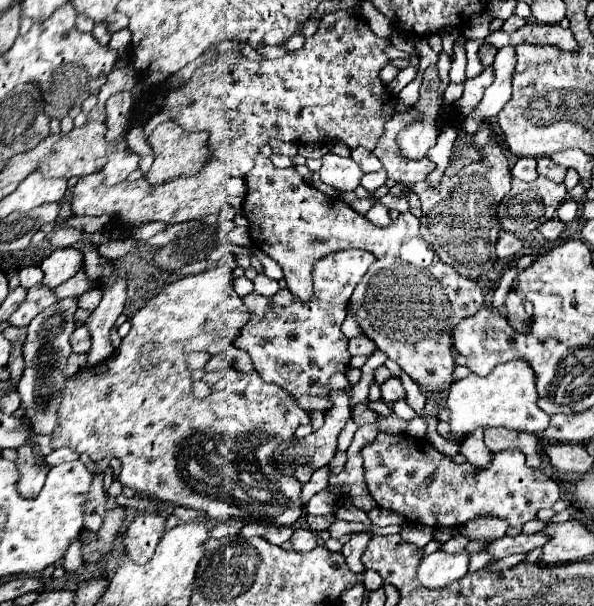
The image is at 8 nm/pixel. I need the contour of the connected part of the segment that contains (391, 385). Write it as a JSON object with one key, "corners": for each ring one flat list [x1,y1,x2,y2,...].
{"corners":[[390,377,390,379,382,385,382,399,384,399,386,403,394,403,394,401,402,399,404,395,406,395,406,391,404,391,404,387,402,387,402,383,400,383,398,377]]}

